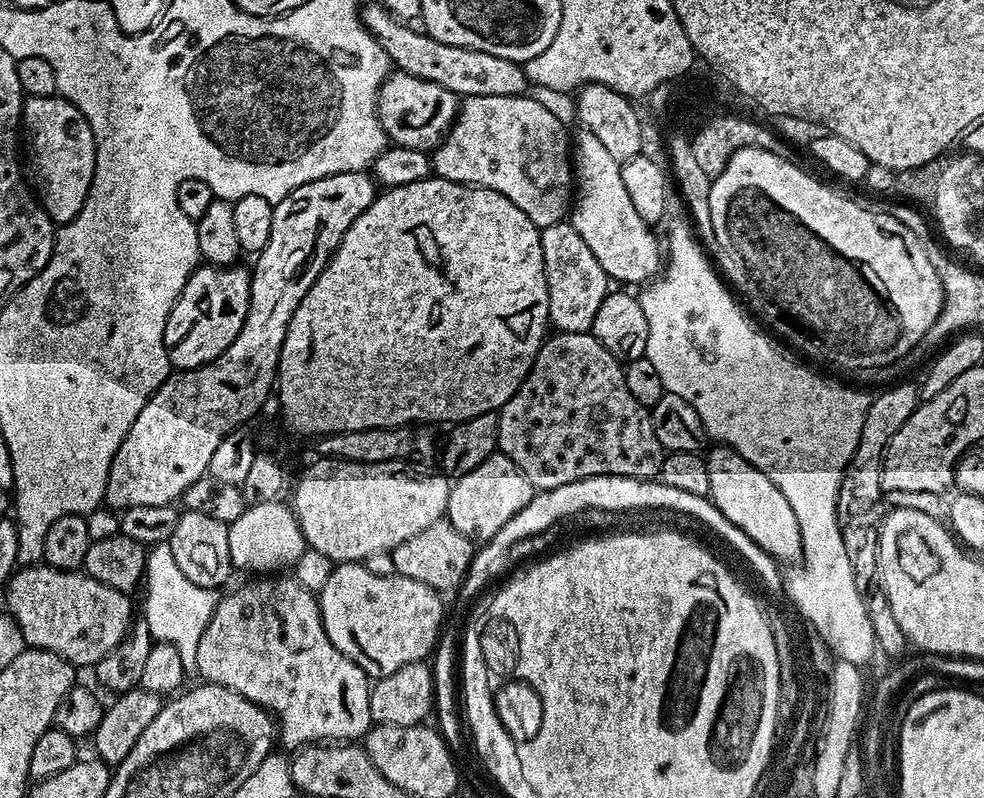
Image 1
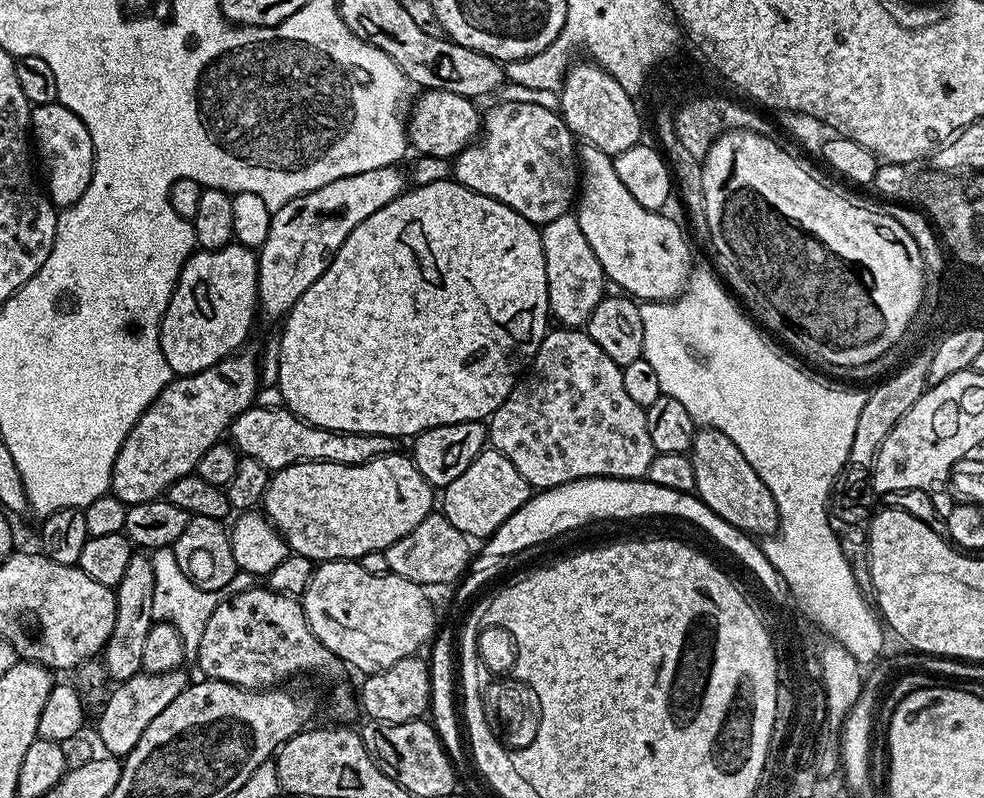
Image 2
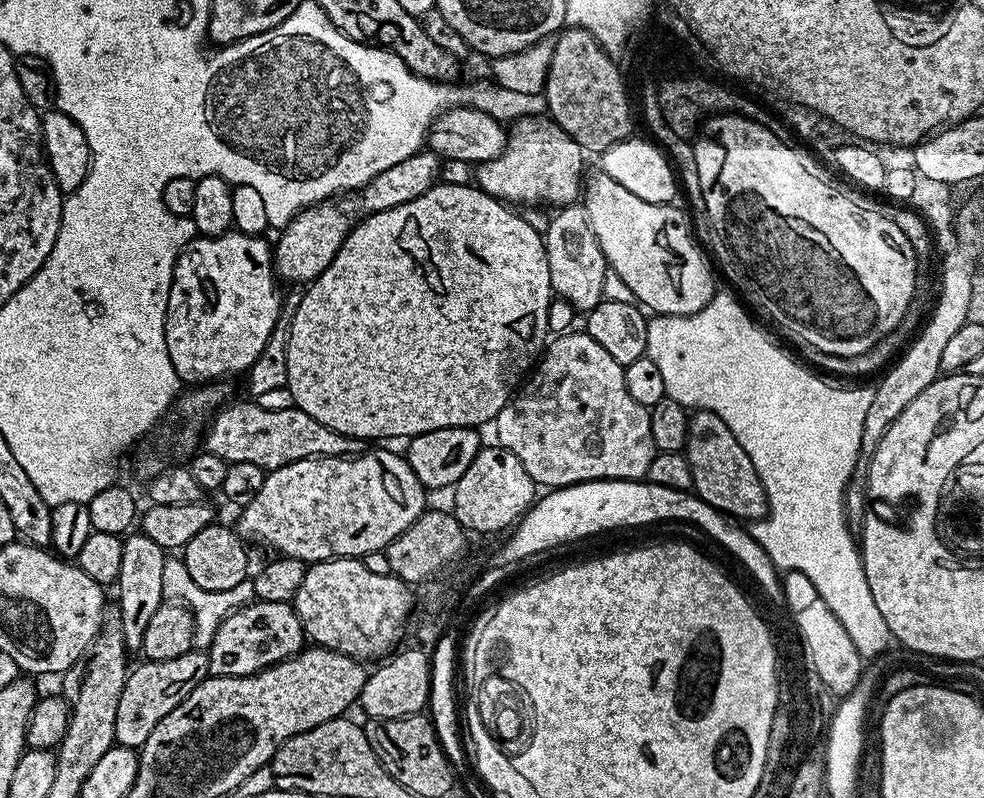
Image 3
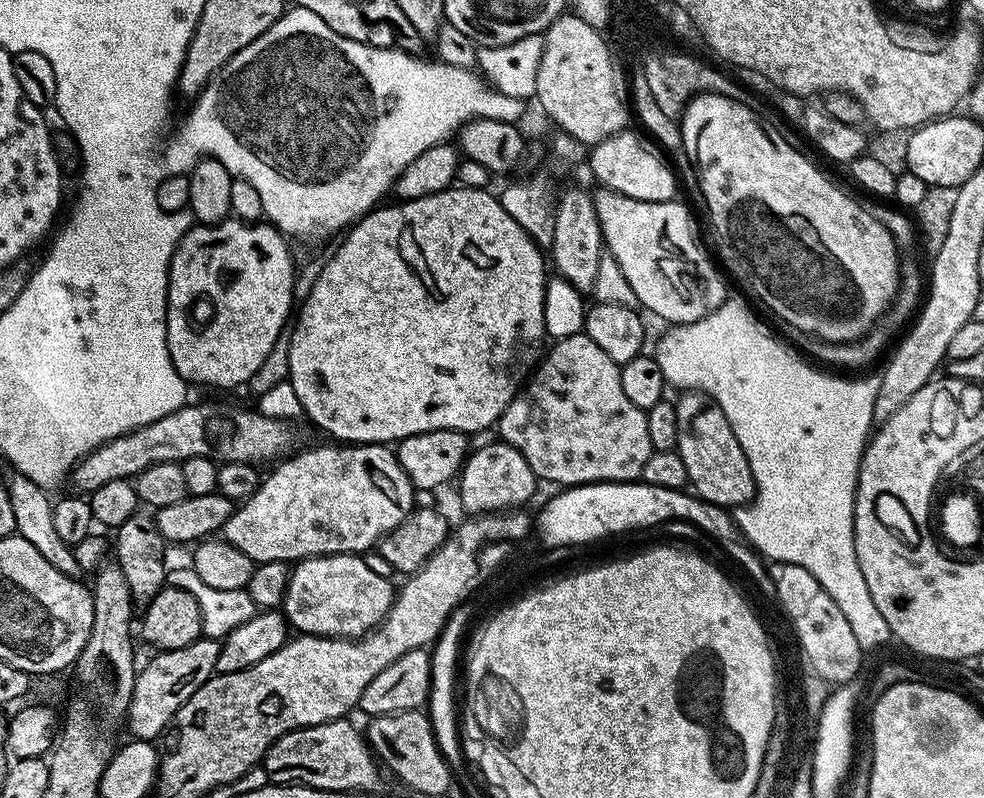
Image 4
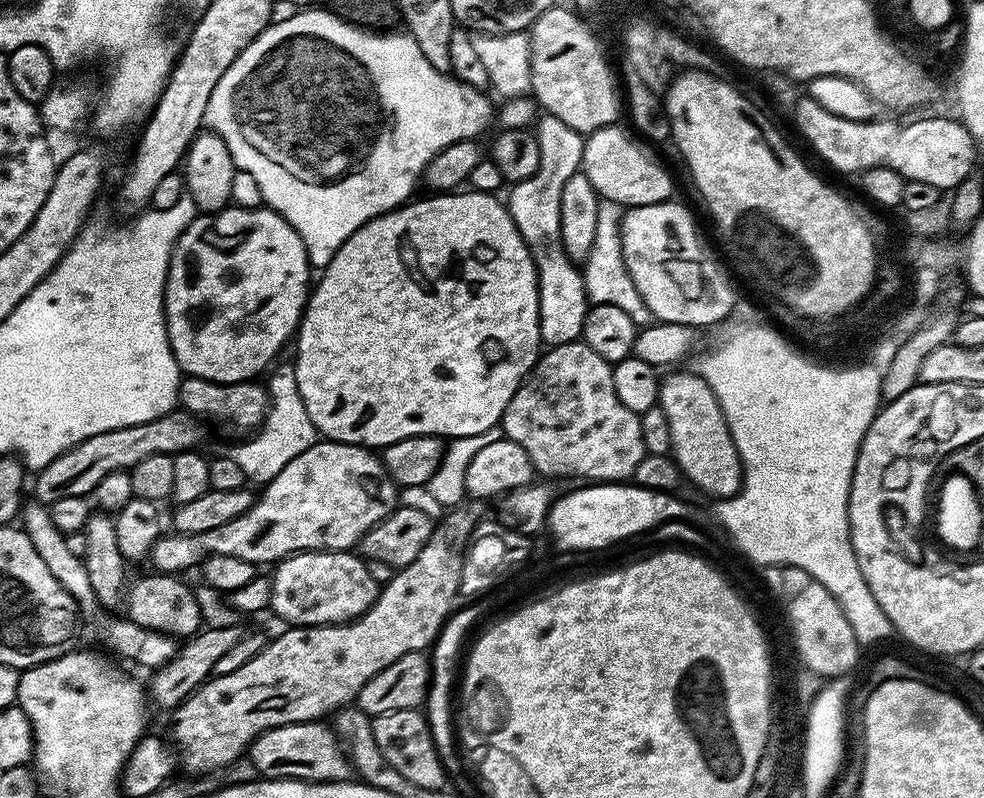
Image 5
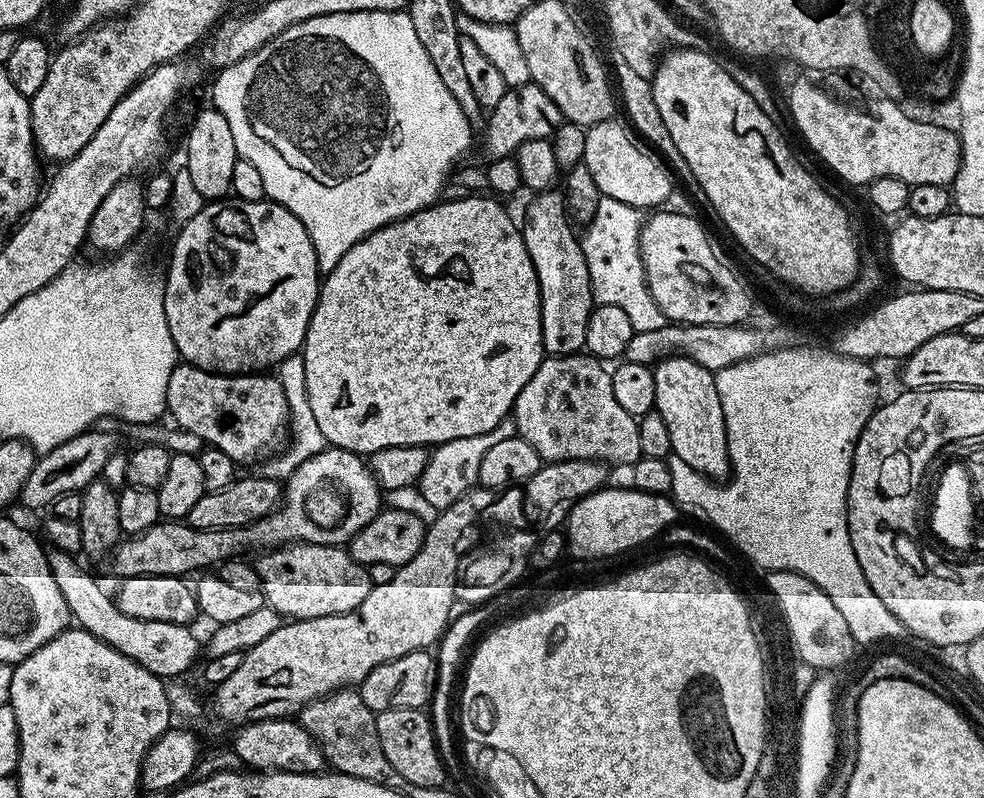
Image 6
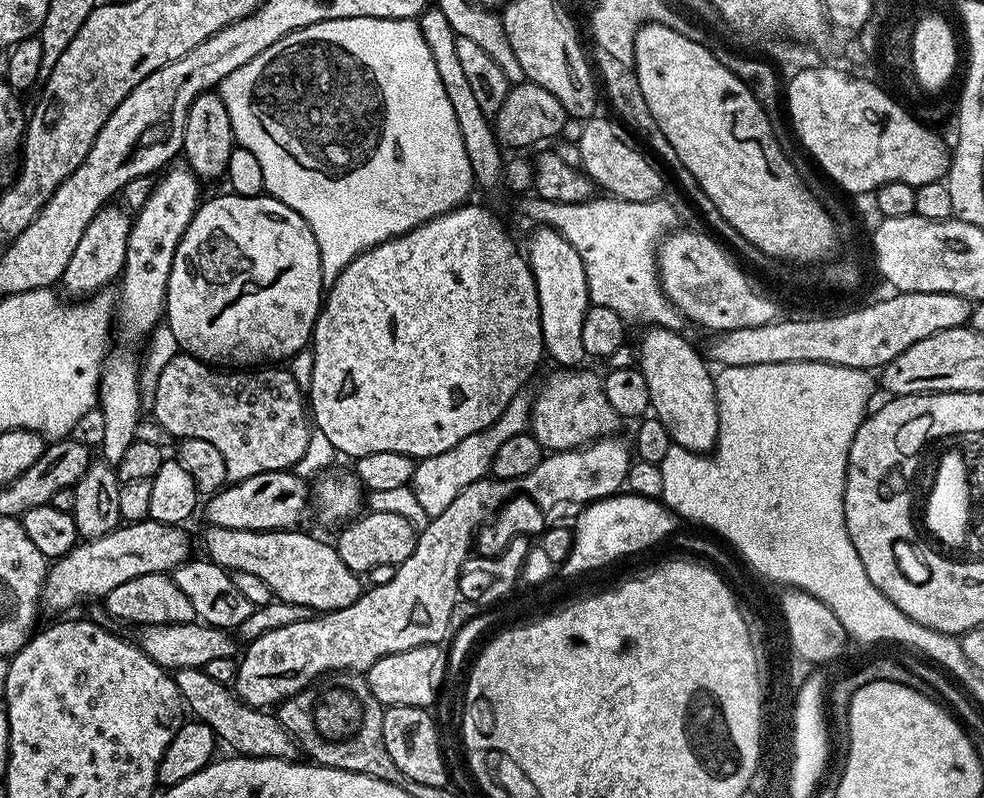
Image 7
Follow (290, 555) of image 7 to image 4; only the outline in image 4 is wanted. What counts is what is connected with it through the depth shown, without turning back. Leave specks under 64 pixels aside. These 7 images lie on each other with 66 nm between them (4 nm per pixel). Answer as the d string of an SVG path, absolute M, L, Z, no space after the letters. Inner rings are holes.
M363 555L310 556L291 569L282 611L297 633L355 640L382 623L393 599L393 581L374 574Z

